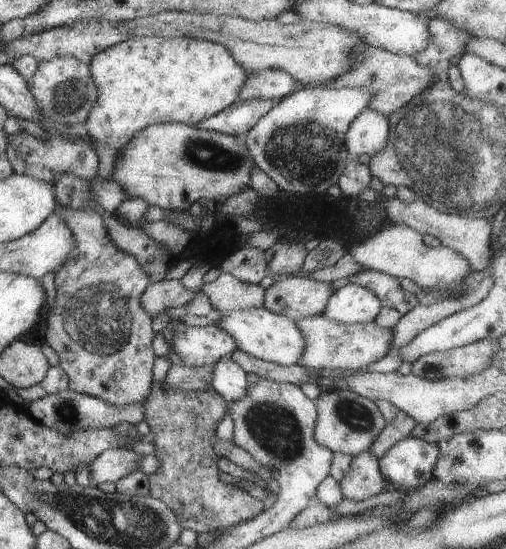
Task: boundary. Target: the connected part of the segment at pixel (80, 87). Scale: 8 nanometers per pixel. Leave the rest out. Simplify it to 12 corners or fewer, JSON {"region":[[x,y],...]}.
{"region":[[39,62],[26,79],[49,125],[87,121],[99,95],[89,62]]}

